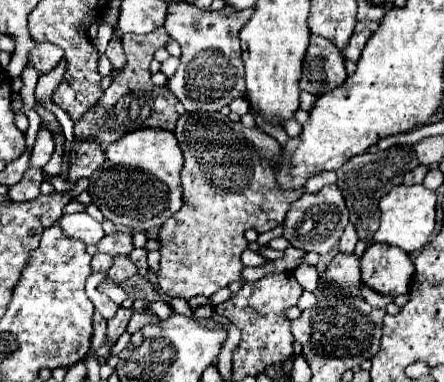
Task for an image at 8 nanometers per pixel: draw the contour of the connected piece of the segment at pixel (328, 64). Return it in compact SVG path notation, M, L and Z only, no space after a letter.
M311 36L305 60L303 74L299 80L301 92L309 92L313 96L321 96L337 86L341 86L347 78L341 52L325 38Z

